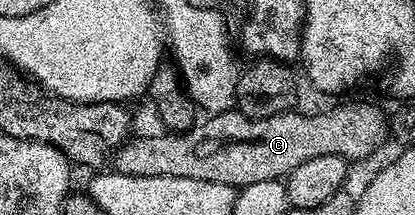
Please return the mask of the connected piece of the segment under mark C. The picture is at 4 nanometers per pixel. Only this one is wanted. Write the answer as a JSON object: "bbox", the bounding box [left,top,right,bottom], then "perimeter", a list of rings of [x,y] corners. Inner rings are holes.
{"bbox":[112,104,388,190],"perimeter":[[[342,104],[339,108],[330,108],[327,112],[318,112],[315,116],[305,116],[299,110],[291,110],[288,112],[281,112],[275,116],[268,118],[260,118],[253,120],[244,115],[243,112],[231,110],[229,112],[220,112],[206,118],[206,121],[195,123],[194,127],[189,128],[187,132],[171,132],[169,130],[163,131],[163,136],[138,136],[127,138],[126,141],[114,151],[112,157],[113,171],[124,174],[125,176],[163,176],[164,178],[196,178],[200,182],[212,182],[213,184],[227,184],[232,186],[235,190],[246,188],[250,184],[270,184],[274,180],[281,181],[283,178],[290,175],[292,170],[296,170],[296,166],[300,166],[300,162],[308,162],[308,158],[324,158],[324,154],[332,154],[333,156],[342,156],[348,162],[354,160],[362,160],[365,156],[370,156],[382,143],[385,142],[386,136],[388,140],[388,116],[381,112],[374,104]]]}

